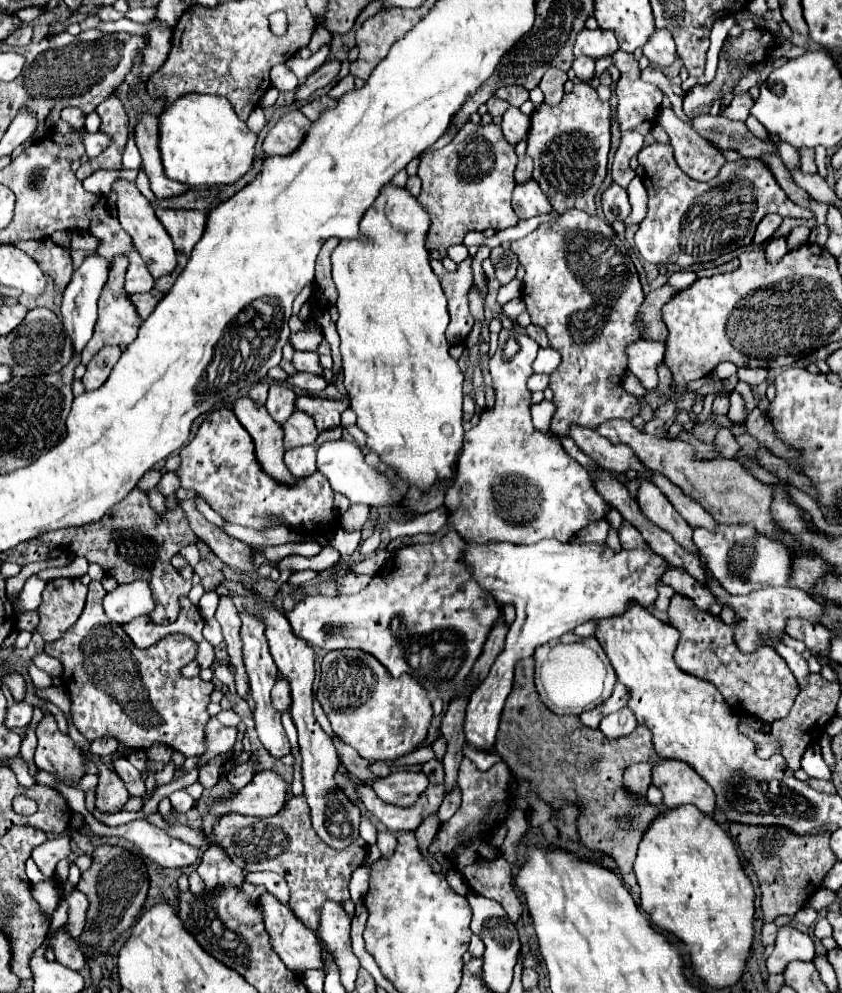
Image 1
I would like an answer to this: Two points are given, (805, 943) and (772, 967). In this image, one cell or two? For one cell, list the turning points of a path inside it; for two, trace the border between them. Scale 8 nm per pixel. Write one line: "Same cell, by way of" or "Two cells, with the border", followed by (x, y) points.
Same cell, by way of (790, 953)

